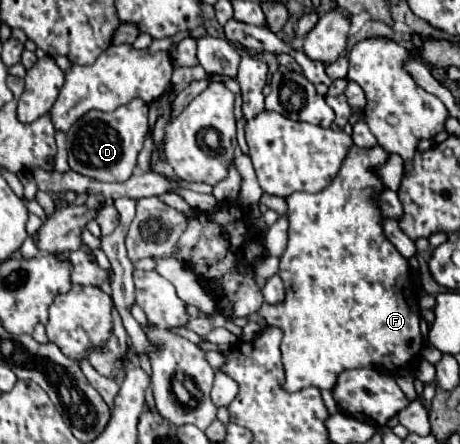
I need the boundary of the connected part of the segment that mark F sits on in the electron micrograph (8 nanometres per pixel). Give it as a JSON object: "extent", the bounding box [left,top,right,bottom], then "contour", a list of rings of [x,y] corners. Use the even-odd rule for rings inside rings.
{"extent":[259,146,423,392],"contour":[[[351,146],[343,168],[335,182],[317,194],[295,192],[287,198],[289,204],[289,242],[281,256],[279,276],[285,282],[285,300],[277,306],[263,304],[259,316],[283,330],[281,354],[285,366],[285,384],[289,392],[297,392],[307,386],[331,390],[337,376],[349,368],[375,368],[395,374],[407,368],[409,358],[417,358],[423,348],[419,330],[417,290],[411,278],[407,260],[387,242],[383,234],[383,214],[379,208],[379,194],[385,184],[377,170],[389,160],[389,152],[381,146],[359,148]]]}

